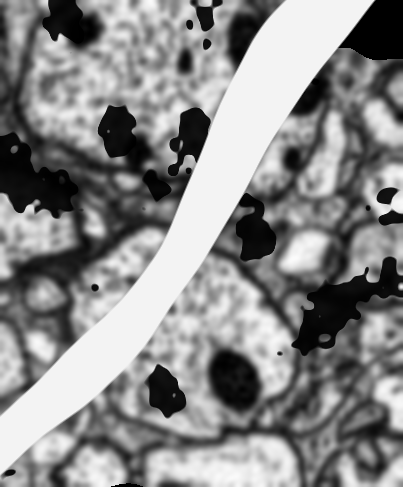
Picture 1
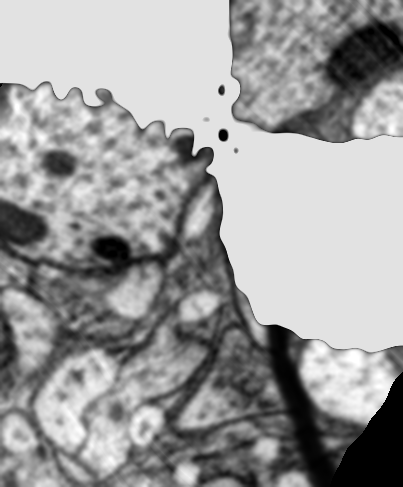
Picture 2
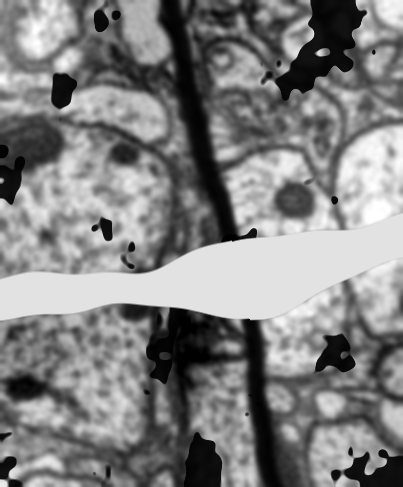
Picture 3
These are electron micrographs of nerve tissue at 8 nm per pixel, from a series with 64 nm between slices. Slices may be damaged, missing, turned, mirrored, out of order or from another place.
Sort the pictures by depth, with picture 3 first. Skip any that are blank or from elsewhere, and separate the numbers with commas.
3, 1, 2

